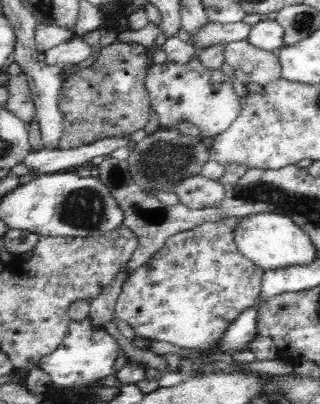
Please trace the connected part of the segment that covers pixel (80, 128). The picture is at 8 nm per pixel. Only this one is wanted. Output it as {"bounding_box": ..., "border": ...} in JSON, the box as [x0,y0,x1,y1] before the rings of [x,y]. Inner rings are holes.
{"bounding_box":[58,39,151,150],"border":[[[116,39],[98,53],[93,64],[70,74],[65,81],[60,79],[58,105],[64,129],[59,135],[58,148],[67,150],[88,146],[101,139],[125,137],[143,129],[150,119],[151,101],[145,88],[145,77],[151,64],[150,56],[151,53],[140,43],[123,43]]]}

